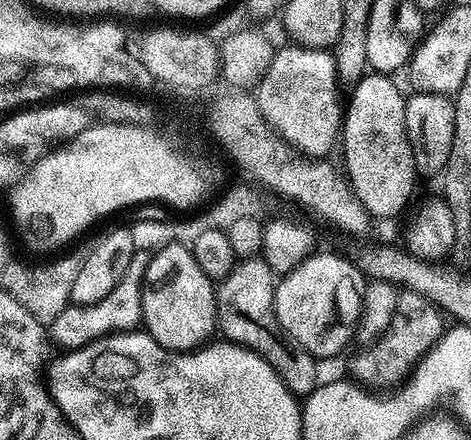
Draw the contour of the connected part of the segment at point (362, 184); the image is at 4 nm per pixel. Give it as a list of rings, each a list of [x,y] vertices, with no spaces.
[[[369,72],[358,84],[351,86],[352,98],[349,99],[348,103],[346,101],[346,112],[342,117],[342,149],[344,145],[344,165],[342,164],[342,169],[348,178],[348,184],[356,192],[356,198],[360,200],[362,207],[368,213],[369,218],[372,219],[376,219],[376,217],[396,217],[404,208],[407,210],[409,208],[408,200],[411,199],[412,192],[416,189],[416,181],[418,182],[418,174],[414,167],[414,155],[410,151],[410,139],[406,135],[406,107],[404,106],[406,97],[405,94],[400,94],[399,87],[392,81],[395,80],[391,76]]]

